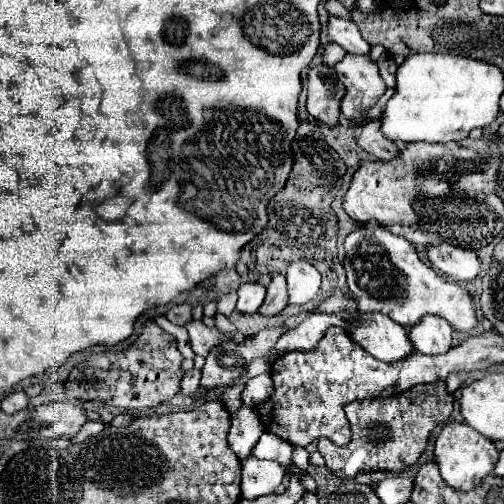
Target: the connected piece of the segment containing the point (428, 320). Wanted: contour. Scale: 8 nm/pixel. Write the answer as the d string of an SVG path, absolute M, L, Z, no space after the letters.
M423 316L417 324L407 328L413 348L421 354L443 354L451 348L453 326L441 316Z

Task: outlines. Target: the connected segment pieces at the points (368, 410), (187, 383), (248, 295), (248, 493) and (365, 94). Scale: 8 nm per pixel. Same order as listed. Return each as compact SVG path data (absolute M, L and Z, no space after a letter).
M443 382L419 384L391 398L367 398L345 404L343 410L349 420L351 442L347 446L335 446L327 438L319 438L317 442L327 468L337 478L353 478L367 470L401 472L415 464L423 454L431 430L449 418L453 410L453 394L445 390Z
M189 370L183 380L181 380L181 392L187 394L187 396L193 396L199 388L199 380L201 380L201 370Z
M245 282L239 286L237 292L239 292L237 310L245 314L255 314L265 300L265 286L261 286L259 282Z
M249 458L247 464L241 464L241 466L243 466L241 496L249 500L275 492L275 488L281 484L283 476L287 474L283 466L275 460Z
M345 54L345 58L335 64L335 70L347 90L341 102L341 112L349 120L361 124L365 120L363 110L373 106L373 102L385 92L379 68L369 60L369 56Z

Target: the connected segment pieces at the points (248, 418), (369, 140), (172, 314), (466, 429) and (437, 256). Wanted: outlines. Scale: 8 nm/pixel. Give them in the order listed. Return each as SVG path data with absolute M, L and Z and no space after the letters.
M239 408L231 416L231 430L229 430L229 446L231 450L243 460L249 450L257 444L259 436L265 432L265 426L261 424L259 412L255 408Z
M369 120L361 124L357 144L377 160L391 160L393 156L397 156L399 146L383 136L379 124L379 120Z
M175 304L175 306L171 306L171 310L165 316L173 324L179 324L181 326L187 320L191 320L191 304Z
M449 420L441 428L441 432L435 440L435 462L439 464L443 480L453 488L473 490L481 482L483 476L493 472L497 456L499 456L499 452L495 448L495 444L491 440L487 440L483 434L479 434L477 430L473 430L465 422Z
M429 244L425 246L425 258L435 270L455 282L467 282L479 274L479 262L475 252L463 250L453 244Z

